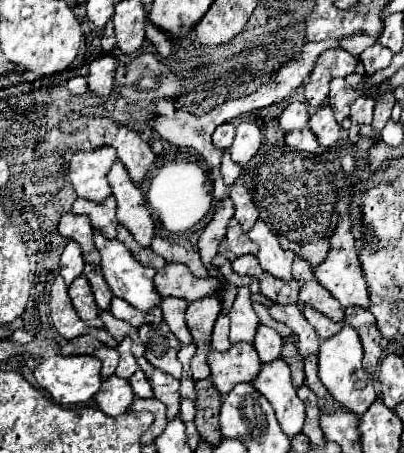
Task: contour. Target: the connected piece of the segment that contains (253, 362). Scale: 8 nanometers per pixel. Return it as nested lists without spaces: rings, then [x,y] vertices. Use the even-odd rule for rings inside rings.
[[[235,343],[225,353],[209,349],[207,361],[211,367],[211,381],[223,395],[241,381],[253,381],[261,369],[261,361],[251,343]]]

